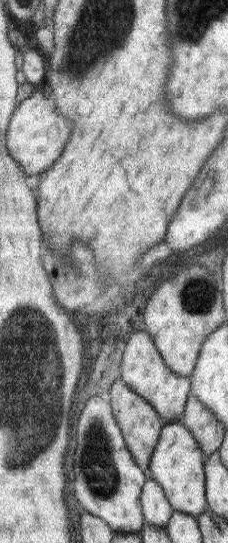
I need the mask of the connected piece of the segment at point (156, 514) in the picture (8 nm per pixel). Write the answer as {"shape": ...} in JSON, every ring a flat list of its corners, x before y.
{"shape":[[153,477,145,485,143,504,147,523,162,527,168,527,177,510,168,497,164,485]]}

